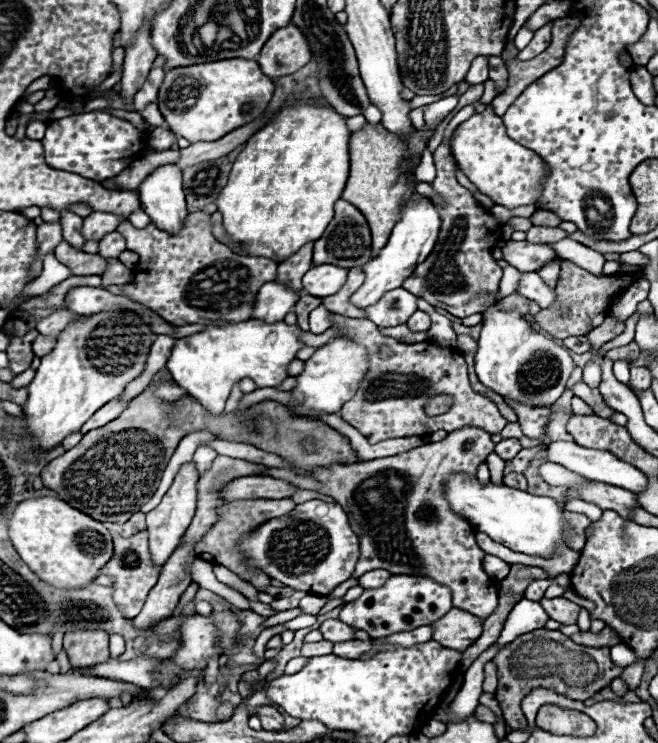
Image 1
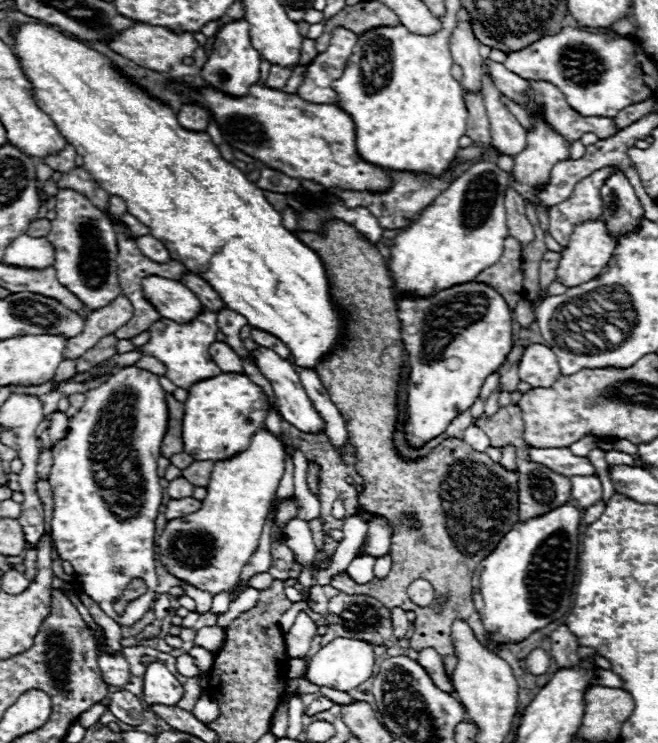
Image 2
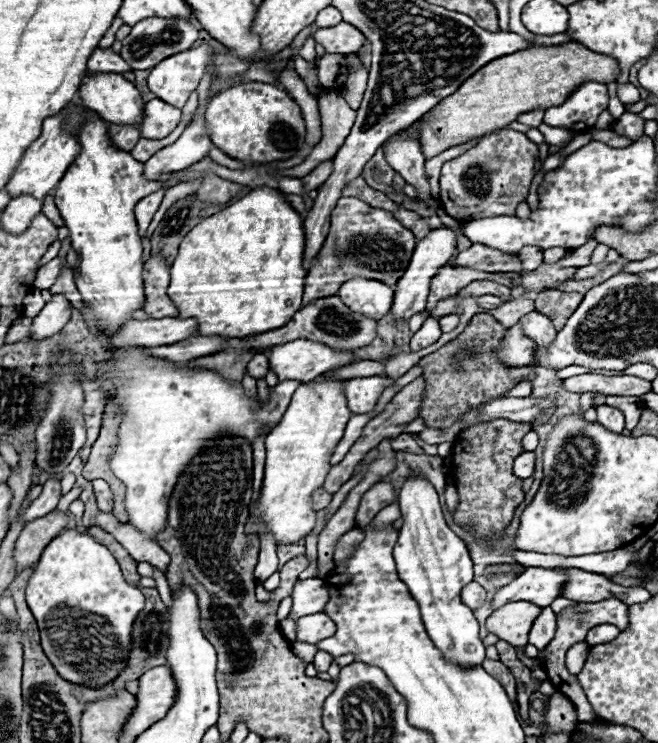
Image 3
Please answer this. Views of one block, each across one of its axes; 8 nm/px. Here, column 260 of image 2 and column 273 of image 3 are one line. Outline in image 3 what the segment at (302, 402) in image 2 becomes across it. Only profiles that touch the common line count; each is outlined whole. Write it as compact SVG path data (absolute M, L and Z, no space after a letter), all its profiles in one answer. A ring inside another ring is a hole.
M294 340L288 344L274 346L268 354L270 370L284 380L312 382L316 376L332 370L334 366L344 366L350 362L348 350L332 350L320 342Z

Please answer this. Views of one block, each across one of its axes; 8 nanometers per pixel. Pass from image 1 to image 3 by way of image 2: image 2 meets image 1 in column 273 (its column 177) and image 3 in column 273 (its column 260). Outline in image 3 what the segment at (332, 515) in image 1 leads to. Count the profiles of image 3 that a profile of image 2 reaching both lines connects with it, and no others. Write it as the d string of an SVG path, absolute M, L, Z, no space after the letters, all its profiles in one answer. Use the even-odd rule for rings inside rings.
M322 374L306 386L300 386L280 424L266 436L266 470L256 514L270 528L278 544L294 544L314 528L316 512L312 510L312 492L324 484L330 470L330 456L352 418L346 406L344 382Z

